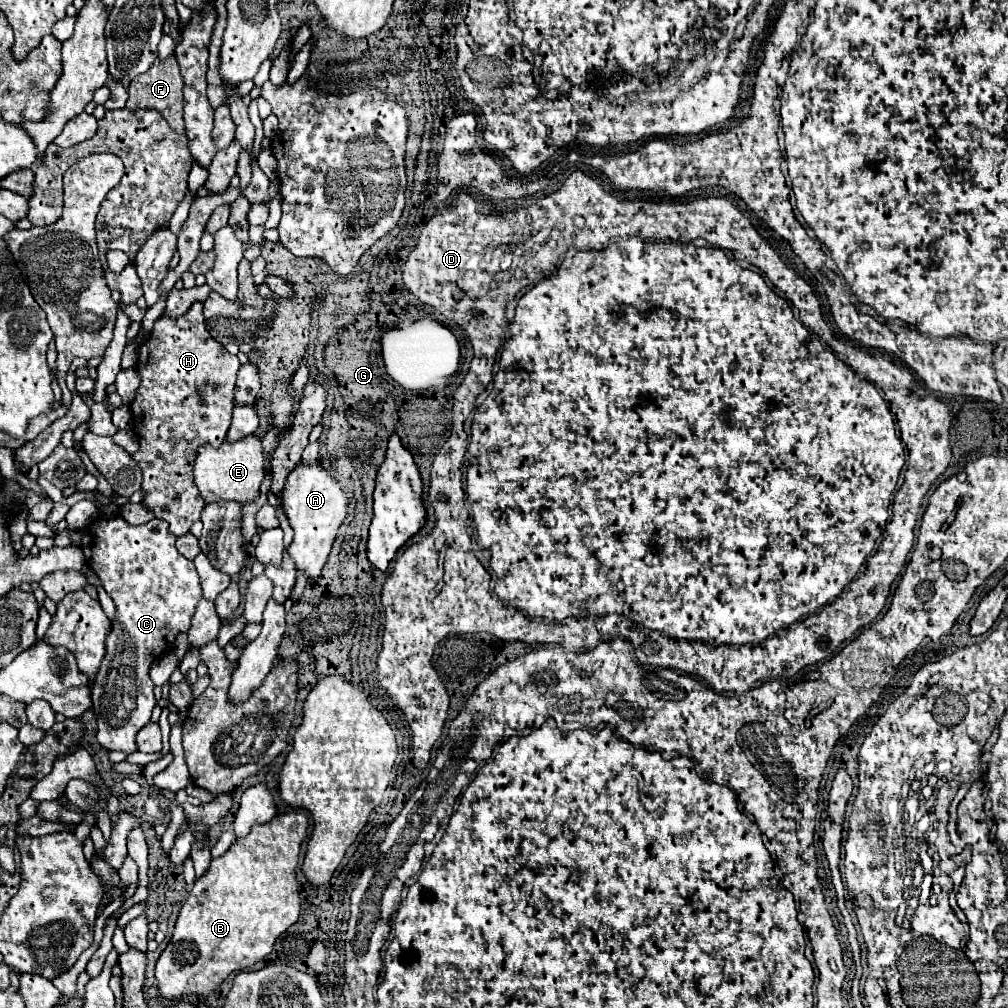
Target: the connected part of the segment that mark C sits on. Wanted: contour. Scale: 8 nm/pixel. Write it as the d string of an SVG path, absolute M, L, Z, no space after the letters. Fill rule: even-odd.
M98 516L90 526L82 528L80 548L88 566L102 580L104 590L116 604L116 618L112 620L110 634L106 638L106 656L92 682L92 702L98 720L98 742L106 750L122 750L126 754L136 752L136 734L150 722L150 714L156 706L154 684L150 680L150 666L160 656L172 652L176 636L188 632L196 604L202 598L200 578L194 562L186 560L176 550L176 536L168 530L166 520L152 520L142 526L128 524L122 516Z

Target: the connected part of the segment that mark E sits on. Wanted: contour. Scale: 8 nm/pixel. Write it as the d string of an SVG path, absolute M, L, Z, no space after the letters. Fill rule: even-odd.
M246 436L238 442L222 442L218 448L202 446L194 464L194 478L200 496L206 502L236 500L240 504L252 502L260 494L260 484L264 480L264 456L258 436Z

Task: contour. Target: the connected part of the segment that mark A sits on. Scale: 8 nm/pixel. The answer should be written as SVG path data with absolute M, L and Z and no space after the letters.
M320 462L298 464L290 472L282 490L282 508L290 520L290 526L294 528L294 540L288 546L288 552L294 558L298 572L304 572L306 576L318 576L348 512L348 494L344 492L344 486L330 476Z

